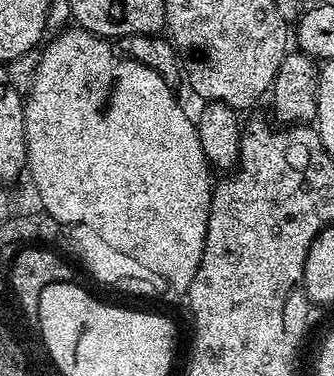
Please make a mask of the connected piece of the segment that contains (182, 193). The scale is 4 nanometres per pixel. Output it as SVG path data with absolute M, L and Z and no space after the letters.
M73 26L71 30L62 32L48 48L45 46L39 52L40 64L32 78L32 87L26 92L24 99L24 136L28 150L26 171L29 176L32 174L32 183L36 186L37 197L40 198L39 206L59 223L63 219L84 219L84 223L92 223L92 227L96 227L96 231L100 231L104 239L116 243L116 247L124 247L124 251L136 255L140 263L148 263L152 271L160 271L164 279L172 279L176 287L189 287L202 261L214 186L214 179L208 176L210 164L206 153L202 153L202 141L198 141L193 116L188 116L183 105L176 100L176 95L172 92L175 91L173 84L167 83L154 69L128 58L109 40L85 31L82 27Z

